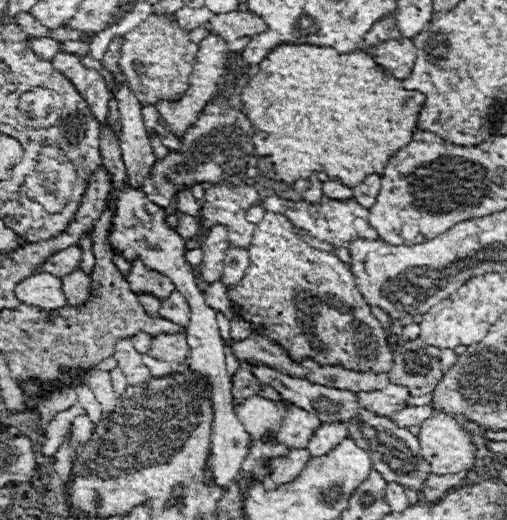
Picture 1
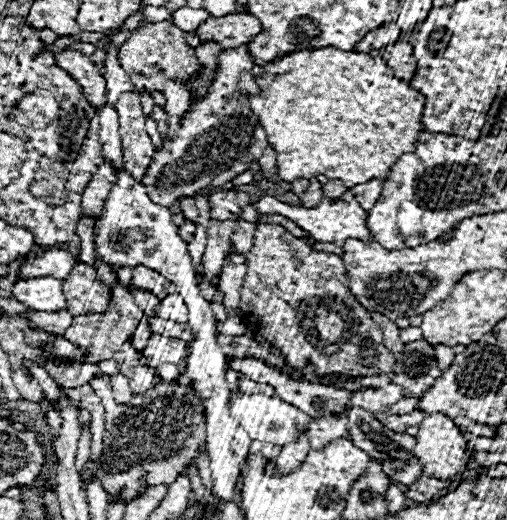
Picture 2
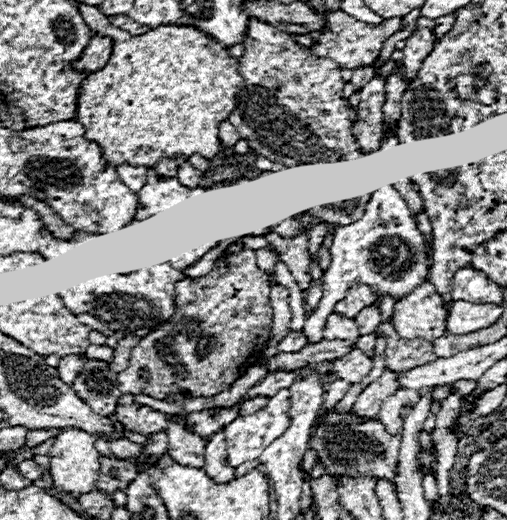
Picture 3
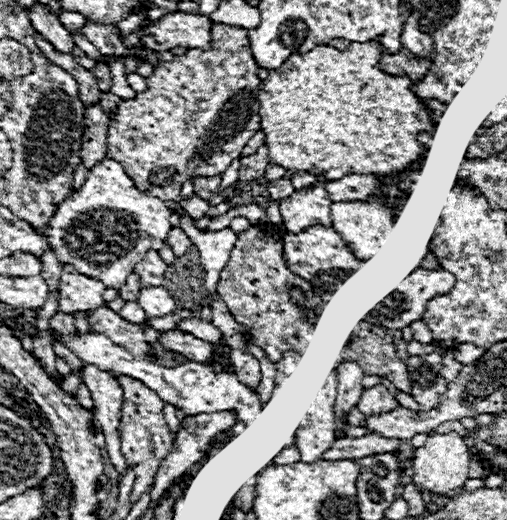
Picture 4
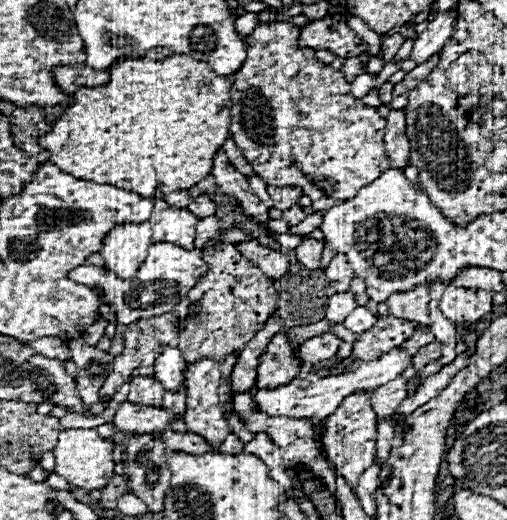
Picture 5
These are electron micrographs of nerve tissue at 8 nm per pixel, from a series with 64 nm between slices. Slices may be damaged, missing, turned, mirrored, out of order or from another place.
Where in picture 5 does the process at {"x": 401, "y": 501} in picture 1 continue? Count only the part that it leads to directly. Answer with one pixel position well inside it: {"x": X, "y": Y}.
{"x": 127, "y": 505}

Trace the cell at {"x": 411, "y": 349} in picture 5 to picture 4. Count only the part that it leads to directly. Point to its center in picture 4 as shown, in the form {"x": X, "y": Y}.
{"x": 60, "y": 322}

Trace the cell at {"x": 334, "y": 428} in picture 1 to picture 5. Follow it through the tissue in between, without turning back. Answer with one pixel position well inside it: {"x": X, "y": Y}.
{"x": 169, "y": 368}

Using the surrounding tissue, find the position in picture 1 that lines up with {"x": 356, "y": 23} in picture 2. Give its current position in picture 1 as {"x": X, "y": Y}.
{"x": 356, "y": 23}

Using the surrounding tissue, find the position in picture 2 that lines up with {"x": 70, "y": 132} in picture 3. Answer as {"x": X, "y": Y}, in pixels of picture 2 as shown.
{"x": 433, "y": 144}

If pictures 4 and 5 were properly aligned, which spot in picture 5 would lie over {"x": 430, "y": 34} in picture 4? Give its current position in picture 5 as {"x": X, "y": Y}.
{"x": 59, "y": 44}

